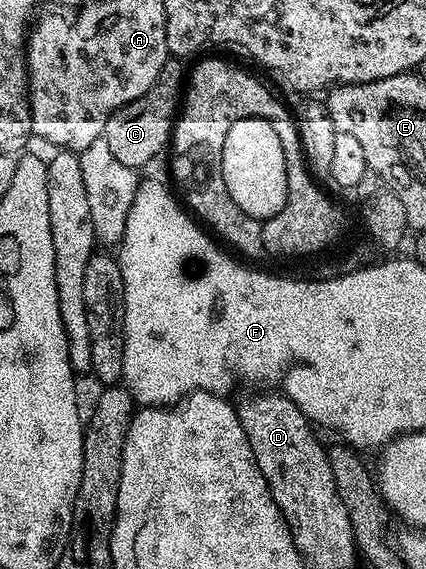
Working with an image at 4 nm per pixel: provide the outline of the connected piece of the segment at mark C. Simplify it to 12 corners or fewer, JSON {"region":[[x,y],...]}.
{"region":[[184,63],[103,129],[121,164],[144,168],[172,141],[185,94]]}

